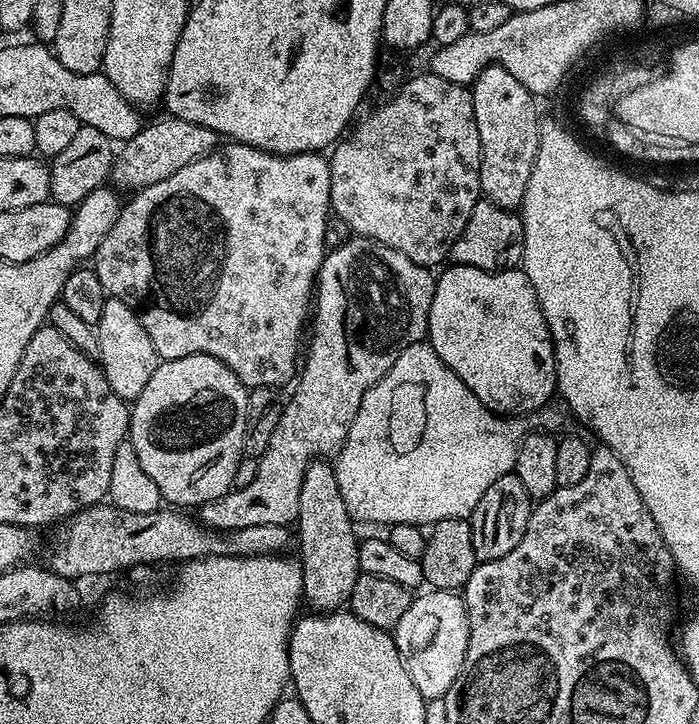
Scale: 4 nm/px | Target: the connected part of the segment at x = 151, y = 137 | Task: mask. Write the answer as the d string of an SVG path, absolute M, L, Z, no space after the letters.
M161 116L161 120L146 125L141 132L133 131L128 139L123 141L121 148L124 149L115 153L110 180L117 189L139 190L154 186L154 182L162 182L170 178L170 174L178 174L182 166L190 166L190 162L217 151L218 137L214 130L198 126L194 122L186 122L177 116Z

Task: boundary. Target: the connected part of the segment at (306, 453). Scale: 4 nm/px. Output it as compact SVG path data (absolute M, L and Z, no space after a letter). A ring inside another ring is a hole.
M353 235L351 239L346 241L345 244L338 245L333 252L331 249L325 255L320 267L318 289L314 296L314 324L316 320L316 330L312 336L312 346L309 350L307 347L305 360L298 372L298 379L291 389L291 391L293 390L292 397L287 397L284 413L278 422L278 430L274 430L274 434L270 437L270 446L258 458L258 474L254 478L254 482L250 482L250 486L233 488L232 491L227 492L222 498L212 500L209 504L205 504L199 509L198 519L207 528L215 528L218 532L229 532L230 530L242 530L246 526L266 526L267 524L291 525L298 514L298 494L302 494L302 478L306 474L306 470L312 465L314 460L332 458L339 453L350 434L350 422L354 422L354 418L362 406L364 395L387 374L390 366L394 366L394 362L398 362L398 354L402 354L402 350L406 350L406 346L419 344L427 337L430 302L434 298L436 276L433 273L428 273L431 271L425 265L410 262L410 258L406 258L406 254L398 254L398 250L394 250L382 242L357 235Z

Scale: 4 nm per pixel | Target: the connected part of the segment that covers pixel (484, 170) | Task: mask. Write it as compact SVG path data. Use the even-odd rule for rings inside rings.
M500 65L484 68L478 79L471 84L470 91L474 106L474 118L478 122L480 190L483 199L509 210L519 209L524 203L526 186L530 182L530 174L534 170L534 158L538 154L542 120L541 117L536 117L537 101L532 93L526 90L526 86L522 86L522 82L518 82L518 78L515 78Z

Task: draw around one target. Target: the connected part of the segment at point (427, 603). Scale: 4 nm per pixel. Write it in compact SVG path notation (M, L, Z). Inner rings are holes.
M435 589L426 592L413 597L392 633L411 681L429 701L443 699L461 672L469 645L469 616L459 593Z

